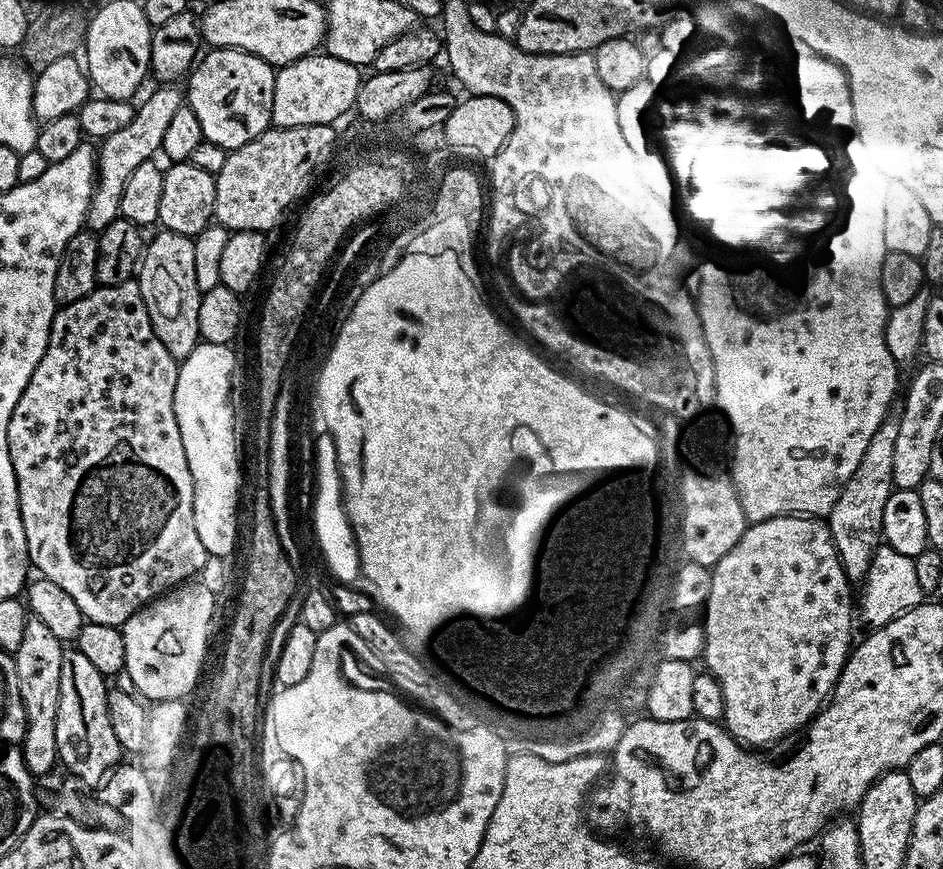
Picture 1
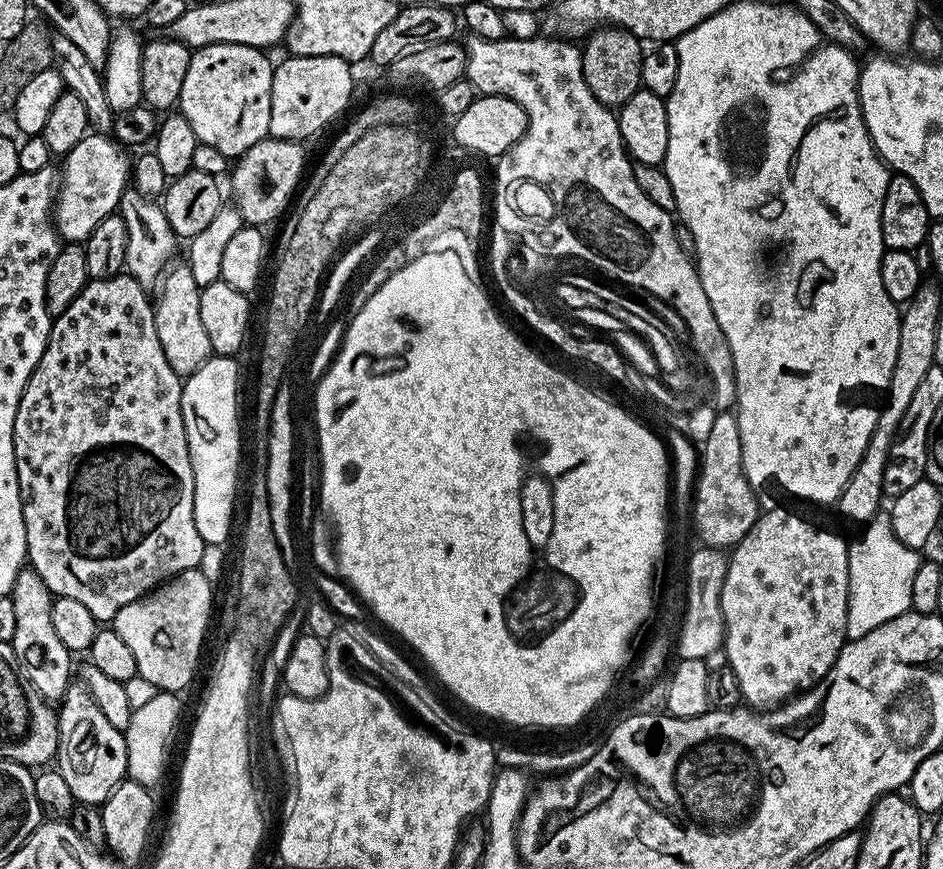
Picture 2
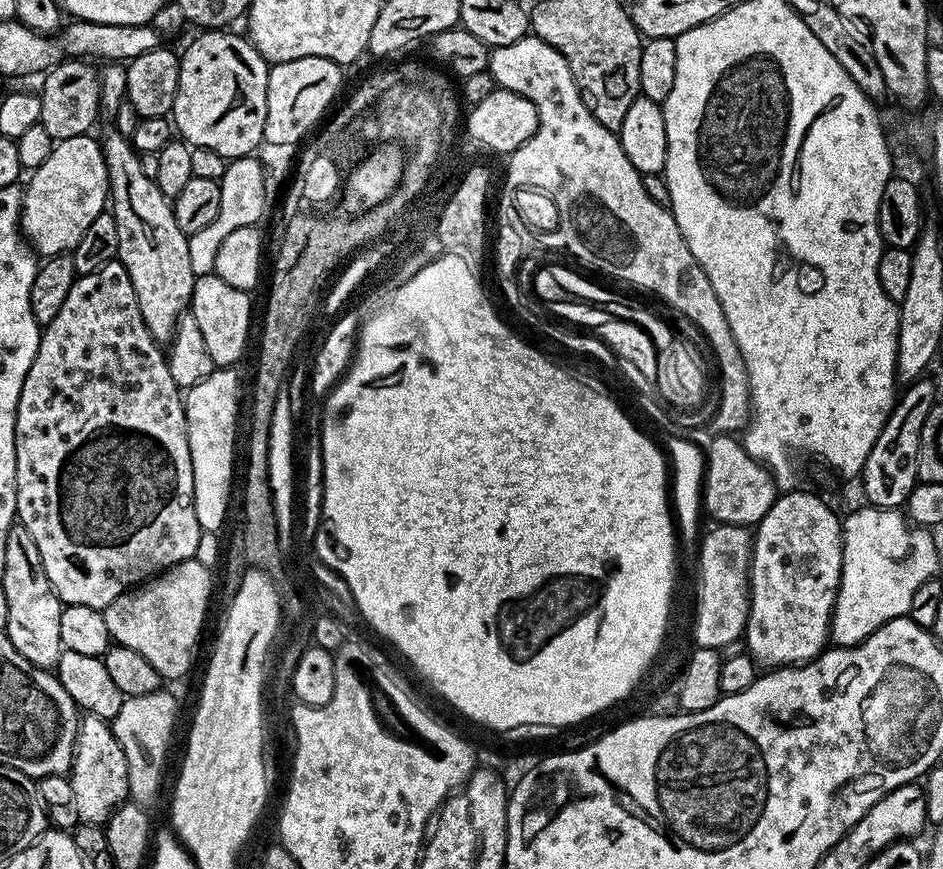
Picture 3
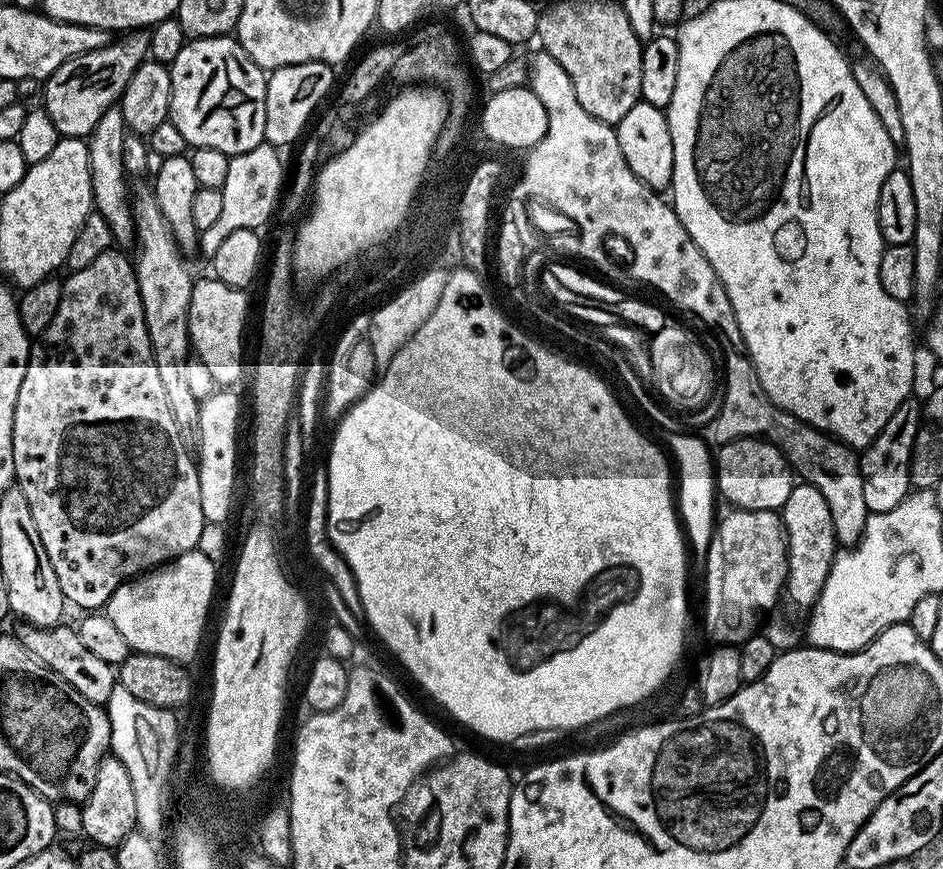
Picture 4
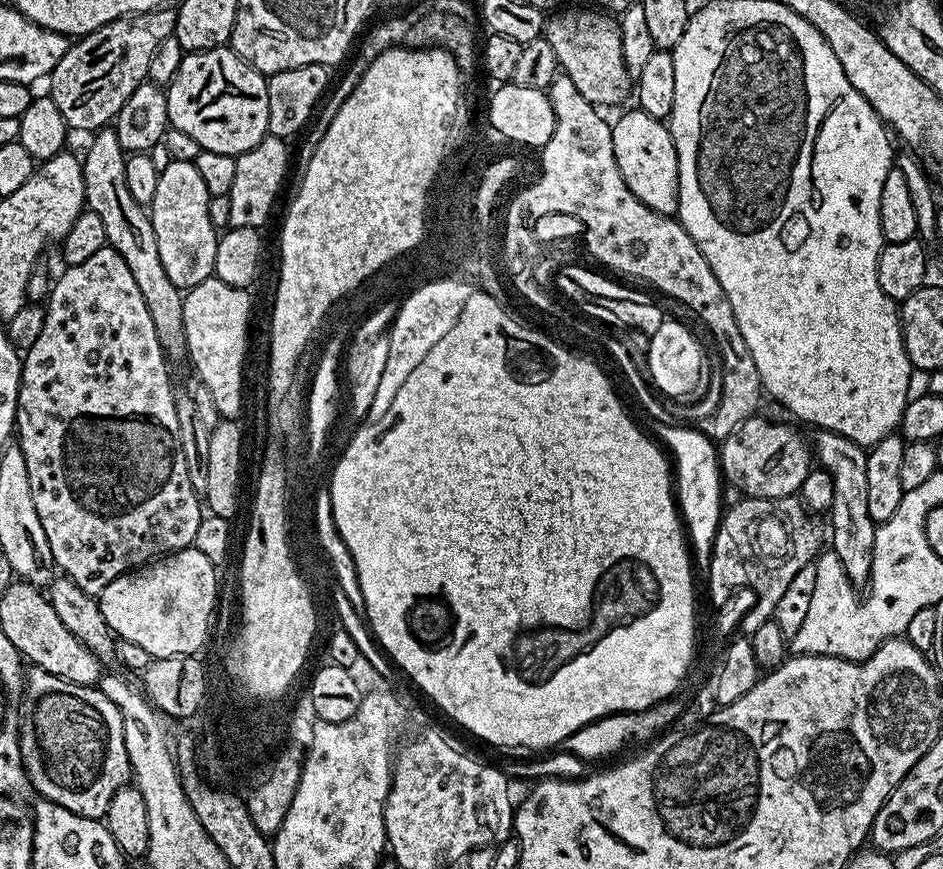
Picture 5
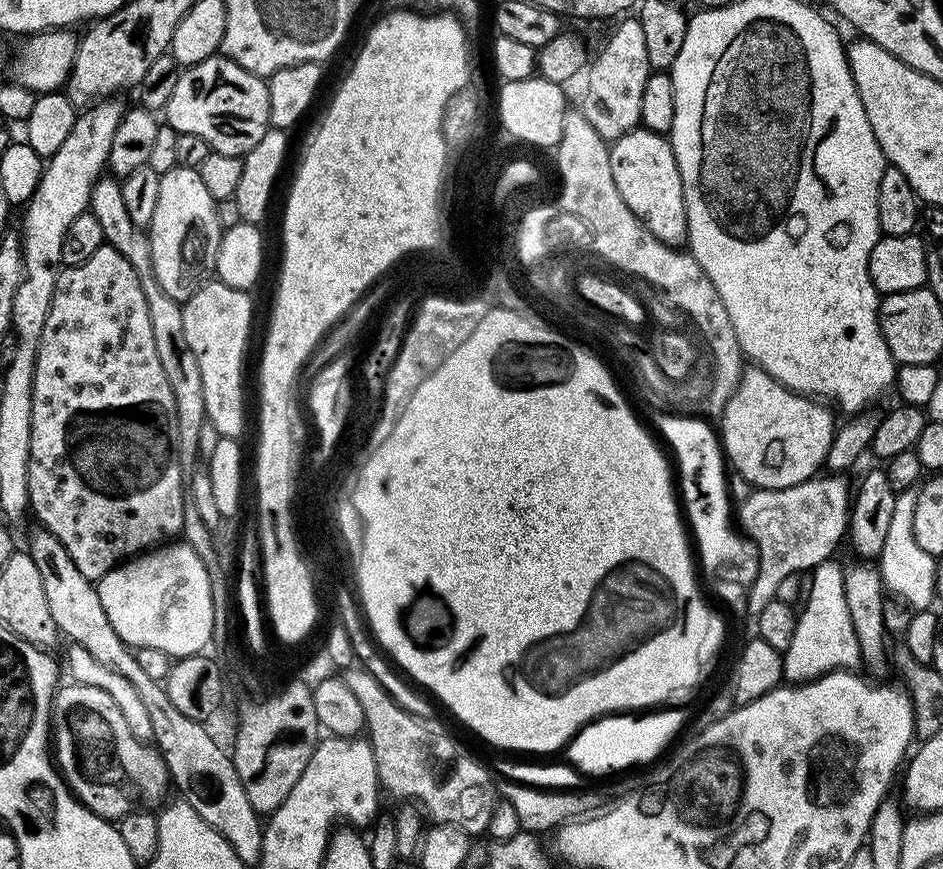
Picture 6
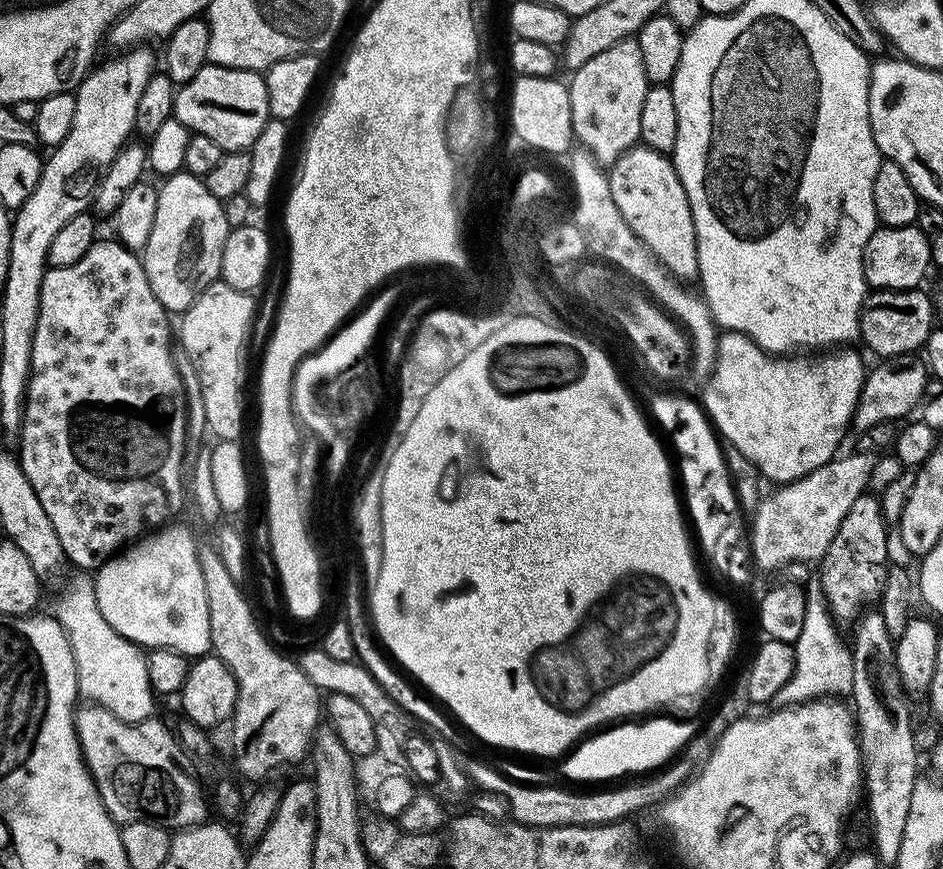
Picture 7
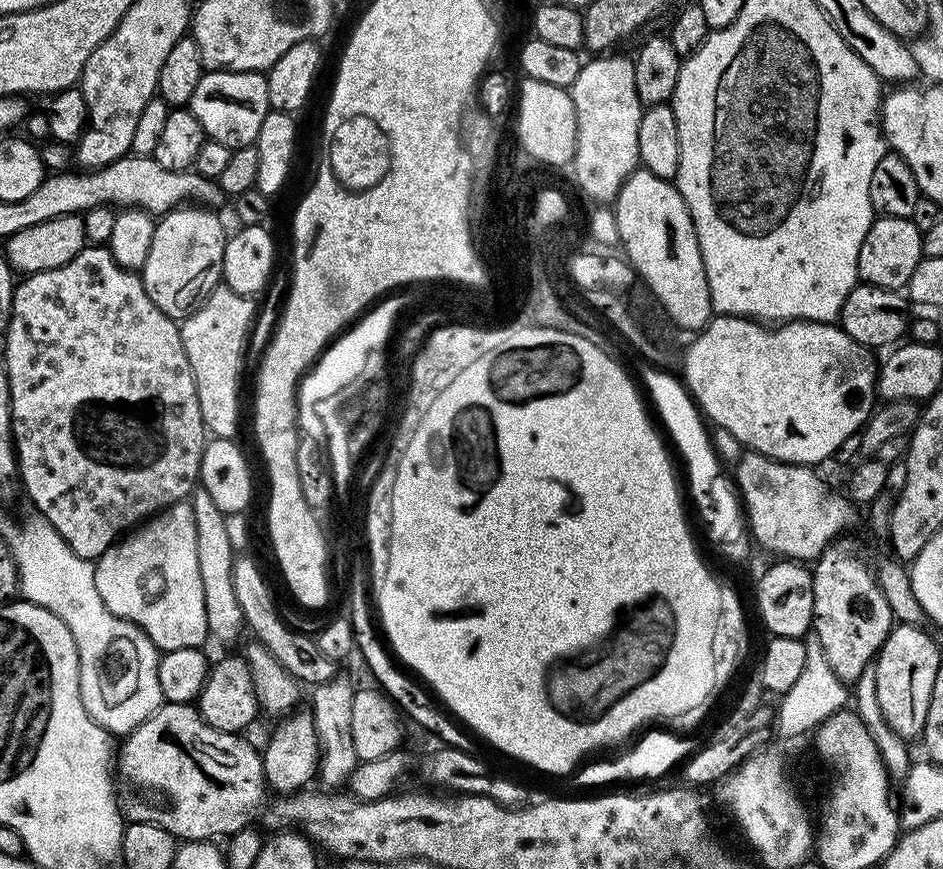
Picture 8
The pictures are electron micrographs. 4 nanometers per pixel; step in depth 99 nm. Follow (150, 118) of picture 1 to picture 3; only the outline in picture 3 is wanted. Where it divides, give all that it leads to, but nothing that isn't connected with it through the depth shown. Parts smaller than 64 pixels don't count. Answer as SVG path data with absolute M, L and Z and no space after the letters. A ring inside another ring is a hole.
M85 134L57 140L52 145L50 158L42 162L42 166L31 169L28 185L23 185L24 205L20 208L20 230L24 239L41 257L63 256L71 253L78 246L82 234L86 234L90 222L98 218L106 210L110 200L110 189L108 187L108 171L104 161L104 150L99 139L95 135Z

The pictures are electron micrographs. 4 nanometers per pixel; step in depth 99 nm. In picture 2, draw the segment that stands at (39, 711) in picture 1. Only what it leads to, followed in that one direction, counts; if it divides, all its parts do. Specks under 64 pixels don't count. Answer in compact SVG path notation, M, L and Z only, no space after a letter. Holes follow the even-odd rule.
M26 566L14 582L11 598L14 602L15 615L14 638L11 645L23 675L37 697L48 702L59 702L64 699L74 676L74 656L66 646L62 646L62 638L58 638L58 633L54 631L52 591L33 568Z

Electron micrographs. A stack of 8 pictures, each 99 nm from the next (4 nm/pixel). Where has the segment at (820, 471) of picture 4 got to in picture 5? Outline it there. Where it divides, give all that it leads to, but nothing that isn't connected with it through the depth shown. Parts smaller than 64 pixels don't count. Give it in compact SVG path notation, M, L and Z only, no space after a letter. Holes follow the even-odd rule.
M815 429L810 444L819 467L830 474L834 482L832 495L832 544L830 551L838 554L842 570L853 588L863 589L872 579L874 566L874 538L878 527L877 521L870 518L870 509L866 503L866 462L868 453L859 444L832 431Z

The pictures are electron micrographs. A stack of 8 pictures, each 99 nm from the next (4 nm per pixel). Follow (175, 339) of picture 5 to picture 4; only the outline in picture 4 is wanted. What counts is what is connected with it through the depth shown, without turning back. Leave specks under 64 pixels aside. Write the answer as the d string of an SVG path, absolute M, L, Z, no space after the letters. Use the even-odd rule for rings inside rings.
M119 105L109 107L98 124L87 137L88 153L90 154L91 168L91 192L92 203L95 211L106 218L110 224L110 230L113 241L122 248L132 245L136 239L136 224L133 221L131 193L128 181L128 174L124 171L122 162L122 145L128 135L125 126L125 119L122 118L122 112Z

